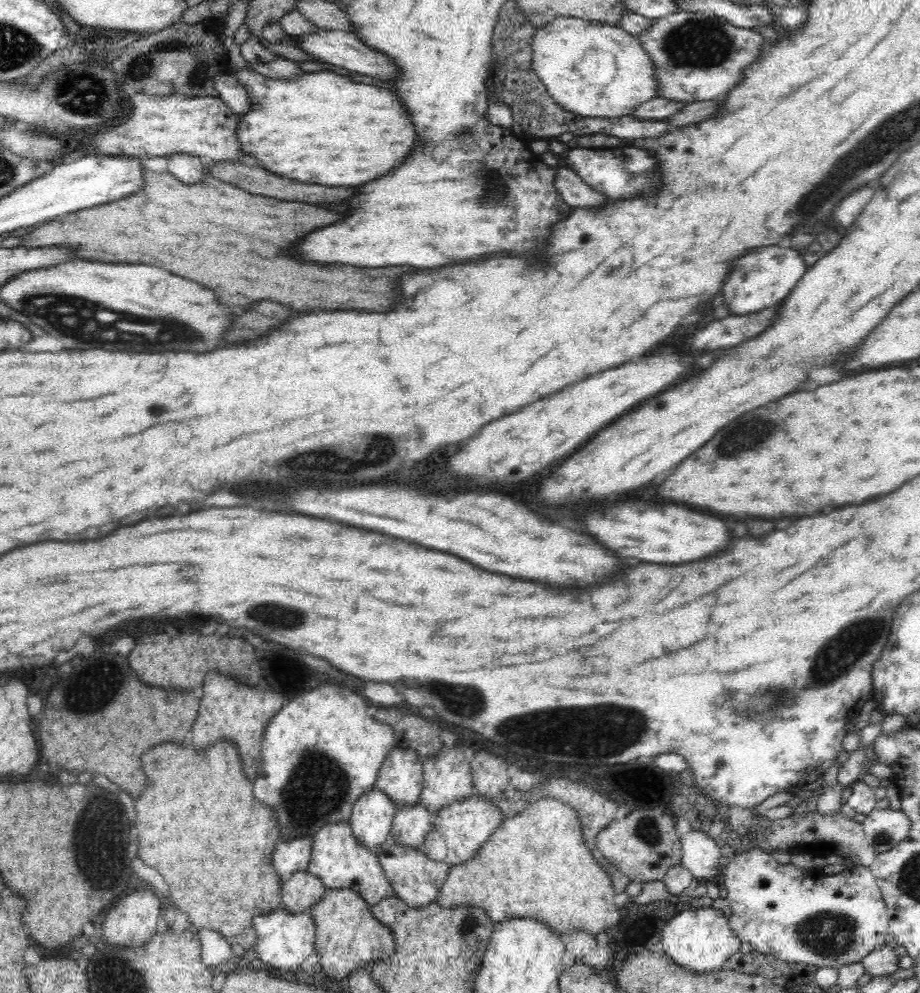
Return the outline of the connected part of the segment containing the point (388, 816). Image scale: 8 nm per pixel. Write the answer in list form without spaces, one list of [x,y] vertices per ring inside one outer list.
[[[378,788],[362,793],[348,822],[355,840],[375,852],[390,837],[396,809],[390,797]]]

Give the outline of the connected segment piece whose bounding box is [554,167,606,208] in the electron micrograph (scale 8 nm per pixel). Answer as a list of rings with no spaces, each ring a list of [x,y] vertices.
[[[558,167],[554,174],[554,187],[560,193],[562,200],[570,206],[596,208],[606,204],[606,197],[591,189],[584,181],[569,168]]]

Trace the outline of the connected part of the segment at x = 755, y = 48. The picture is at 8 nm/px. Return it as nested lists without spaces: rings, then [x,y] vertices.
[[[676,12],[650,19],[650,26],[637,36],[642,49],[654,64],[656,96],[684,104],[714,100],[726,94],[741,80],[742,68],[762,55],[765,44],[764,38],[753,29],[736,28],[722,18],[690,12]]]

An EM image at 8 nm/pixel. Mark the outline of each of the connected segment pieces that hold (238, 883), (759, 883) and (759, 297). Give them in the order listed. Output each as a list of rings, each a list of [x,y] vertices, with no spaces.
[[[218,740],[218,742],[202,749],[202,752],[196,752],[190,746],[176,746],[176,744],[162,744],[156,746],[148,752],[142,754],[142,766],[144,766],[144,774],[146,774],[146,790],[142,792],[142,798],[136,804],[136,830],[138,830],[138,858],[142,862],[146,862],[148,866],[156,868],[164,882],[168,884],[168,892],[170,892],[170,900],[174,902],[174,906],[180,912],[188,914],[188,920],[192,922],[192,927],[202,930],[214,930],[220,932],[226,937],[228,944],[240,945],[244,950],[248,951],[254,948],[256,944],[256,931],[253,927],[253,918],[256,915],[262,915],[282,908],[281,906],[281,886],[284,884],[281,878],[277,876],[273,867],[273,852],[276,844],[280,840],[278,836],[279,824],[276,824],[277,818],[268,805],[260,803],[253,793],[253,784],[246,779],[246,775],[242,772],[242,761],[238,757],[237,748],[230,740]]]
[[[756,847],[736,856],[724,868],[721,886],[728,892],[726,899],[732,914],[726,919],[736,939],[748,942],[753,950],[770,958],[838,970],[841,966],[862,963],[870,952],[886,944],[889,911],[869,867],[855,865],[828,876],[820,870],[806,872],[792,863],[778,863],[771,854]]]
[[[762,248],[734,262],[734,270],[724,284],[724,304],[730,315],[742,316],[777,306],[802,279],[807,266],[797,249]]]

